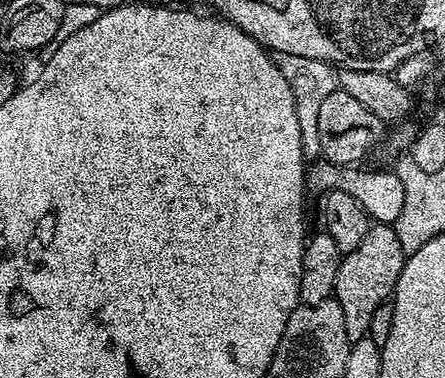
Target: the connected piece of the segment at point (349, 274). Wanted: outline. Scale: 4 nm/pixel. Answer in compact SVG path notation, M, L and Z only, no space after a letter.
M377 223L371 224L368 235L364 235L353 251L344 254L336 275L333 300L338 301L340 311L344 311L344 331L351 343L369 334L372 314L379 309L380 303L393 298L407 256L404 247L400 247L400 235L396 235L393 224Z

